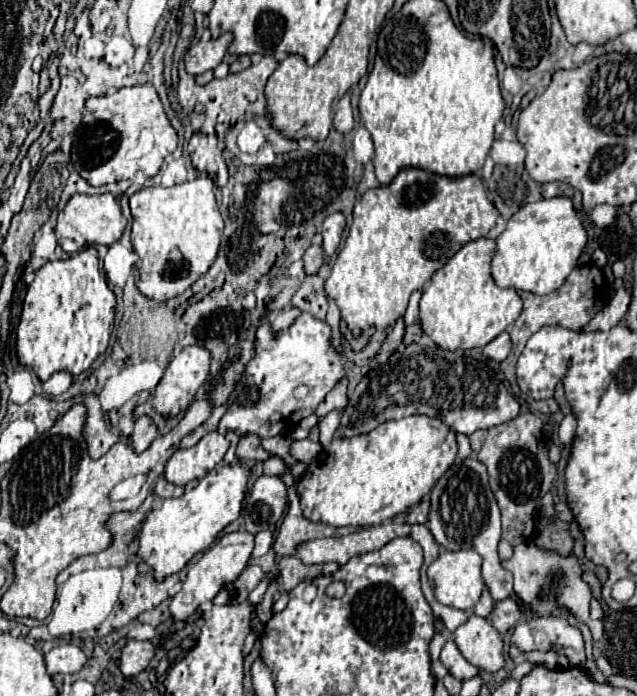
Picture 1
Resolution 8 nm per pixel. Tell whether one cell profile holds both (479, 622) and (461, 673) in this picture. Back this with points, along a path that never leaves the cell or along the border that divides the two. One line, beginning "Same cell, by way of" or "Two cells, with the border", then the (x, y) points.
Two cells, with the border (452, 635), (460, 653), (466, 658), (466, 661), (477, 667), (479, 672)

